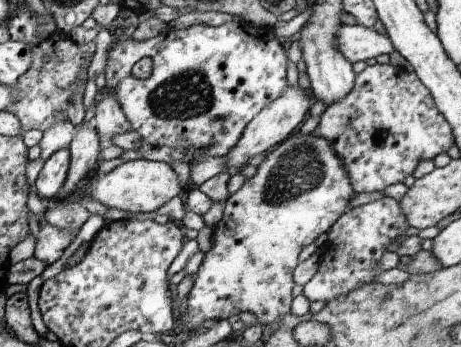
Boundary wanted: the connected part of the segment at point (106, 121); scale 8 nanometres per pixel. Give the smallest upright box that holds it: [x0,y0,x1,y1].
[93,88,130,138]

